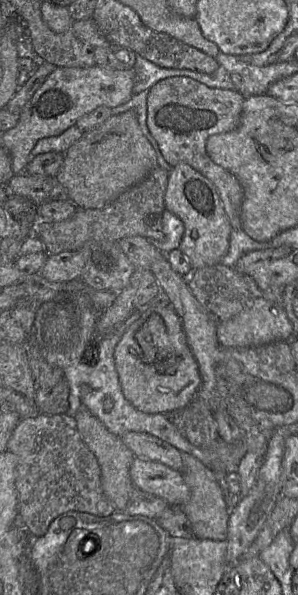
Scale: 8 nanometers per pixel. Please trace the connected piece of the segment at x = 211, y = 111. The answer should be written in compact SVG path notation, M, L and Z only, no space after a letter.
M175 76L155 83L147 96L147 126L170 165L186 163L208 178L218 191L231 230L242 229L243 188L234 174L214 163L206 152L209 136L235 129L240 123L244 97L232 90L211 88L192 78Z

